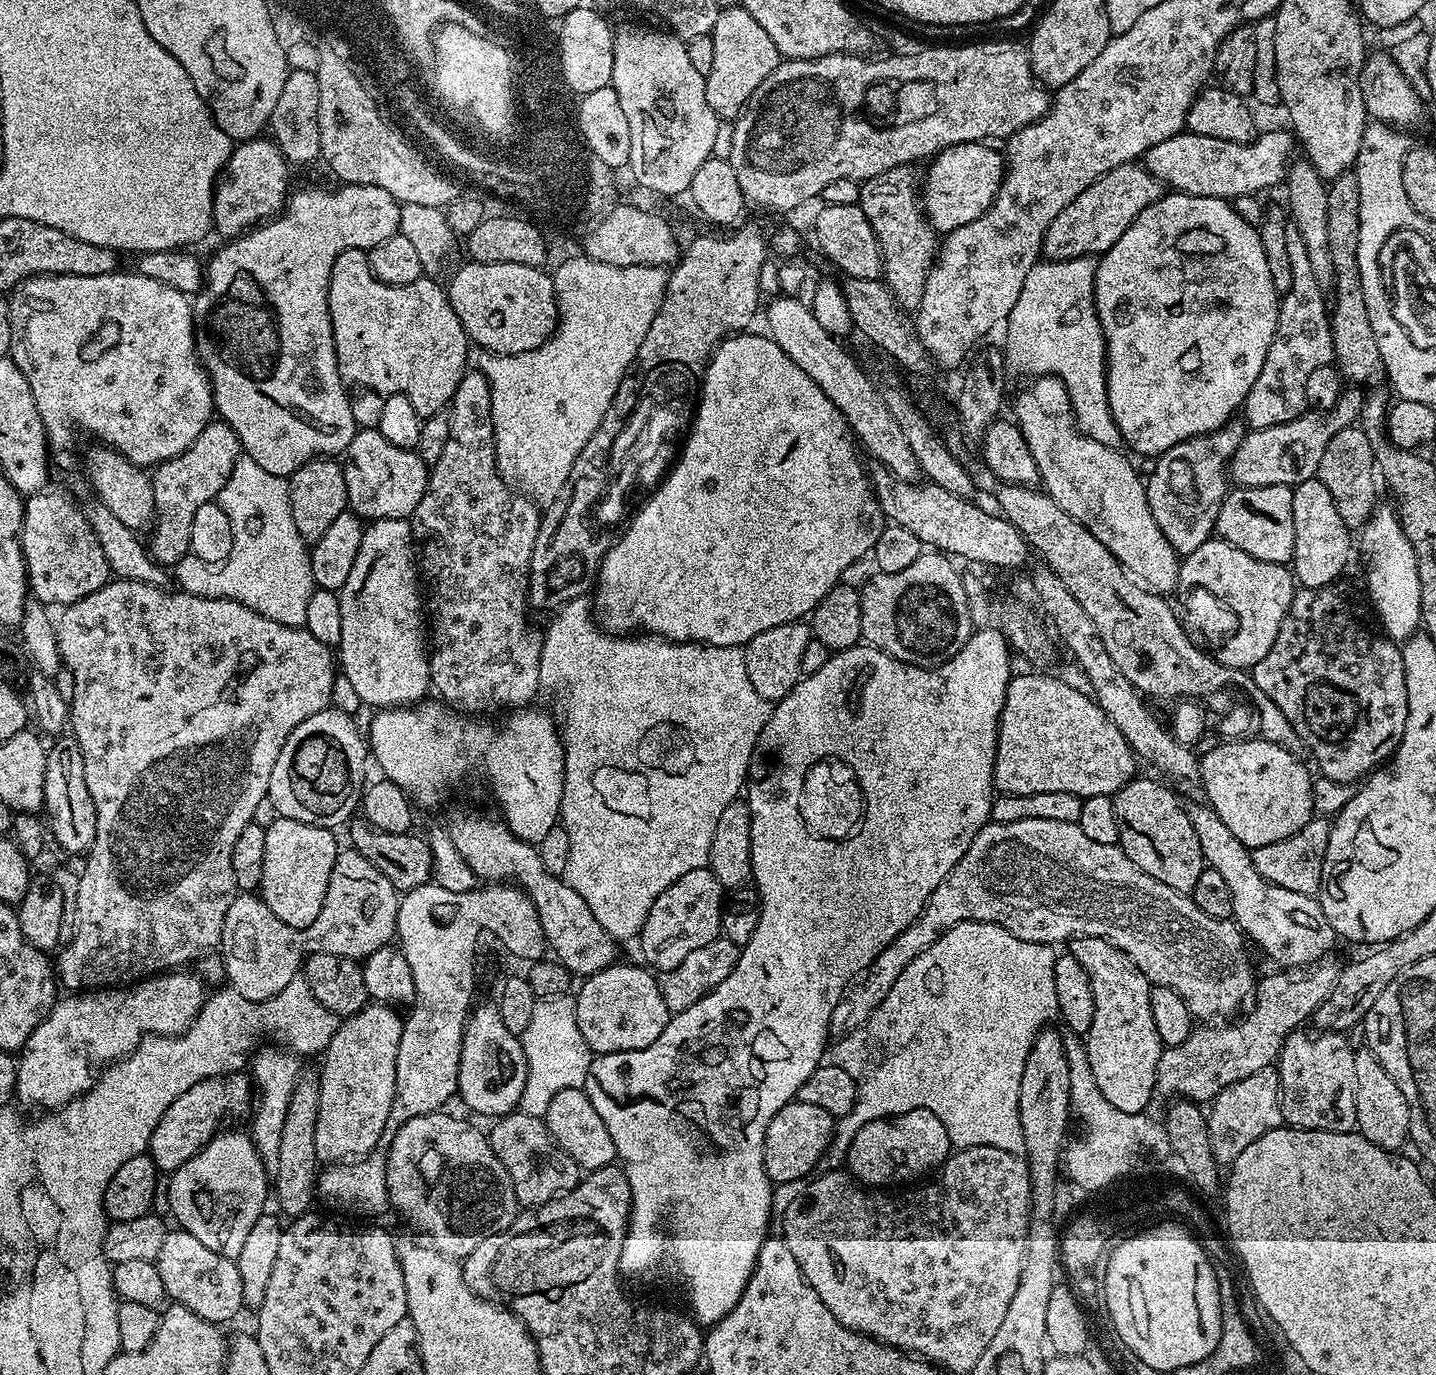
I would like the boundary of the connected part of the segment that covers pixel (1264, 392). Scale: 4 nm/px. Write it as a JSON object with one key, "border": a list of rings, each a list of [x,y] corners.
{"border":[[[1290,220],[1285,226],[1285,247],[1290,253],[1290,290],[1279,297],[1280,313],[1276,319],[1274,338],[1270,342],[1270,350],[1266,350],[1266,362],[1262,362],[1262,371],[1258,378],[1254,378],[1254,386],[1250,386],[1250,394],[1246,394],[1242,405],[1242,420],[1249,429],[1269,428],[1290,422],[1294,418],[1304,415],[1308,408],[1306,402],[1306,381],[1318,366],[1332,364],[1332,321],[1330,319],[1330,304],[1326,299],[1326,290],[1314,278],[1314,266],[1310,266],[1310,254],[1306,254],[1306,247],[1302,236],[1295,224]]]}

